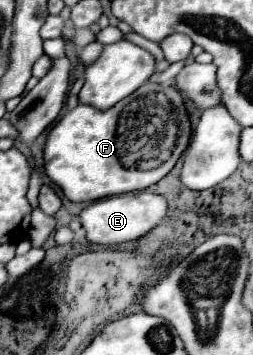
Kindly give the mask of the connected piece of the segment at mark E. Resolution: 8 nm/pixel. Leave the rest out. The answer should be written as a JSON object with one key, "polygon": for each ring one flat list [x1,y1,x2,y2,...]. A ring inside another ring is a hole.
{"polygon":[[143,190,143,192,109,196,99,202,93,202,81,210,79,220,87,232,89,242,101,244,101,246,119,246,123,242,131,242,131,240,141,238,151,228,161,224,165,216,167,216,167,200,159,194,151,194,151,192]]}

